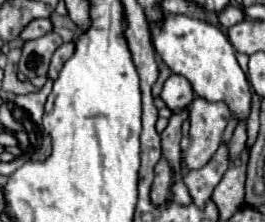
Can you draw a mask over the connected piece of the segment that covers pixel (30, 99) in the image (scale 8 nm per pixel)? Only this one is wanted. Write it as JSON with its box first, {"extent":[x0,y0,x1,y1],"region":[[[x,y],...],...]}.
{"extent":[18,78,53,126],"region":[[[48,78],[47,82],[38,90],[38,92],[32,92],[32,94],[24,94],[24,96],[18,96],[18,106],[20,108],[24,108],[30,116],[32,116],[32,120],[38,126],[41,125],[42,117],[44,115],[44,102],[46,102],[46,98],[48,98],[48,94],[50,94],[50,90],[53,87],[53,80]]]}

